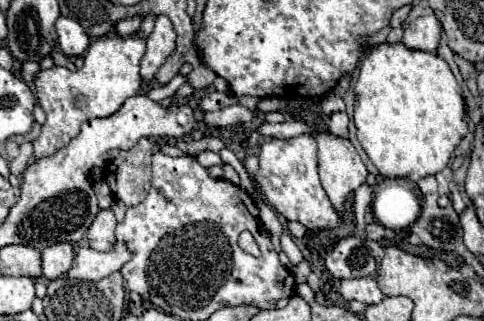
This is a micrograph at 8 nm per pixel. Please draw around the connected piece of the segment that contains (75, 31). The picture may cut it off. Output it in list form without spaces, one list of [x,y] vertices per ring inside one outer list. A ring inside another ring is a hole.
[[[60,16],[56,22],[56,32],[58,32],[58,44],[60,50],[66,56],[82,56],[82,52],[88,48],[90,38],[86,36],[84,28],[66,16]]]

